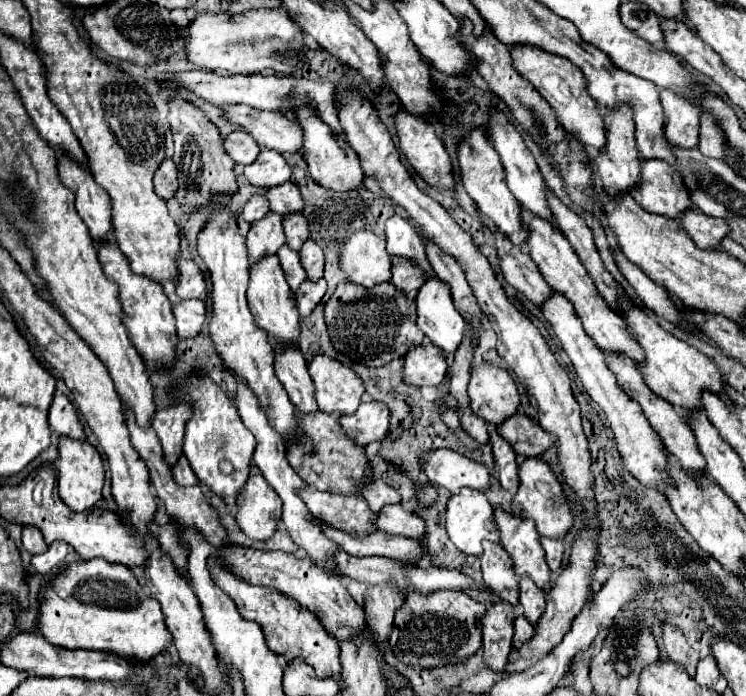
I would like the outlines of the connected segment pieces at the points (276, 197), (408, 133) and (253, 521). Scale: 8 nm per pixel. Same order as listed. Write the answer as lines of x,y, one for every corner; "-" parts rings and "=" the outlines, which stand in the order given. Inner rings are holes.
283,183
279,187
269,187
267,199
269,199
271,211
275,211
279,215
303,211
303,197
301,197
301,191
295,183
=
399,111
395,115
395,123
397,123
399,141
401,141
401,151
403,151
405,159
409,161
409,165
417,171
417,175
421,179
425,179
435,189
453,189
455,179
453,179
451,159
449,159
449,153
445,151
443,141
437,139
435,125
425,121
425,119
421,119
421,117
415,117
415,115
407,113
407,111
=
249,465
249,479
237,499
235,519
243,533
257,541
269,539
281,519
281,499
267,487
267,481
255,465

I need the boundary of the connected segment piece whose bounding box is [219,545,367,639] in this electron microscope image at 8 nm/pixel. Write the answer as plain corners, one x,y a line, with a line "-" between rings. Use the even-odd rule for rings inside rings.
225,545
219,553
225,559
227,567
231,567
241,579
249,581
251,585
273,587
281,591
283,595
295,599
301,607
311,609
333,637
351,639
355,635
367,635
363,609
349,595
345,581
339,575
325,571
325,567
319,567
317,563
313,563
309,555
301,559
301,557
295,557
293,553
255,551
241,545

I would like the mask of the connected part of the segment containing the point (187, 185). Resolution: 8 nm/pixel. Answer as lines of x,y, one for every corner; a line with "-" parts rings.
177,95
169,99
167,121
175,143
173,161
179,171
179,191
175,193
175,199
183,205
183,211
195,211
195,207
207,207
211,201
215,201
217,195
233,193
237,189
235,171
233,171
235,163
223,151
221,133
209,121
209,117
193,103

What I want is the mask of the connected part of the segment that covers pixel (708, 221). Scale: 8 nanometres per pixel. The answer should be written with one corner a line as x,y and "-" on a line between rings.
687,211
681,217
681,223
699,249
721,249
721,241
729,235
729,225
725,219
707,217
703,213

